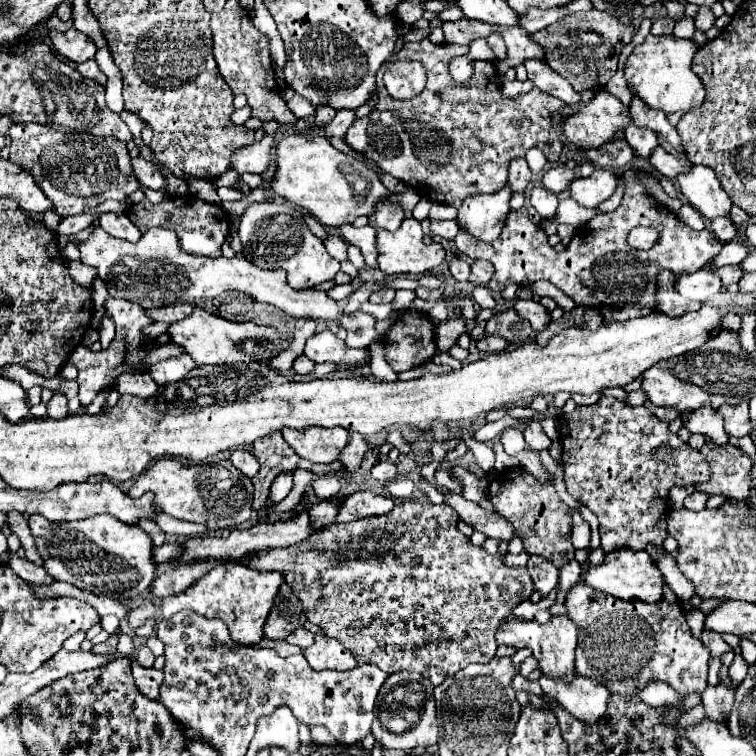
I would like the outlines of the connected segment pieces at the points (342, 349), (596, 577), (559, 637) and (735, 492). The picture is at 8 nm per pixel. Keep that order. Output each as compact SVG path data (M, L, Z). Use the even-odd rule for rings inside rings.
M331 331L315 333L307 339L305 351L311 361L315 363L337 363L337 365L365 365L369 363L369 349L355 349L347 347L343 339L333 335Z
M617 549L613 553L607 553L603 563L587 565L587 571L583 573L585 585L589 585L601 593L613 595L617 599L623 599L623 601L641 599L645 603L655 603L663 597L663 591L661 591L663 581L665 579L661 575L661 571L657 569L657 565L653 565L653 561L649 561L649 555L645 551L633 553L631 549Z
M553 615L549 623L539 625L537 621L525 621L525 619L517 619L517 617L509 617L509 625L505 625L505 629L501 629L501 633L497 633L497 641L501 641L501 645L511 645L511 647L527 647L533 651L535 659L539 659L539 667L541 671L553 679L553 681L563 681L563 683L571 683L577 673L575 673L575 645L577 645L577 627L567 619L567 615L557 617Z
M705 443L701 453L711 465L711 479L697 485L699 491L709 495L723 495L727 499L745 499L751 491L749 471L751 459L735 445L713 445Z

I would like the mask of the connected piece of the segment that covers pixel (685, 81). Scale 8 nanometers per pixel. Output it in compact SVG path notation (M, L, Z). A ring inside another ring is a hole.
M647 35L647 39L633 49L625 63L625 77L631 85L631 91L639 95L649 107L661 109L665 113L699 107L701 101L705 101L705 89L699 77L689 77L693 75L691 59L697 49L699 45L693 39L677 39L675 35Z

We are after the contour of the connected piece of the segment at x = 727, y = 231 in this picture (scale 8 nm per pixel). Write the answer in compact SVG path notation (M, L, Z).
M715 217L715 219L711 221L711 229L713 229L713 233L717 235L717 239L723 241L723 243L729 243L729 241L737 235L735 223L729 221L729 219L725 219L725 217Z

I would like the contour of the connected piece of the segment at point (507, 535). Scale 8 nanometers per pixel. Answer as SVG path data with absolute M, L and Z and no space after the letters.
M447 493L445 495L445 505L449 505L451 509L455 509L461 521L465 521L467 525L471 525L475 531L485 533L487 537L493 537L497 541L501 541L501 539L509 541L515 535L513 527L509 525L509 521L505 521L503 515L485 511L477 503L467 501L463 495Z

